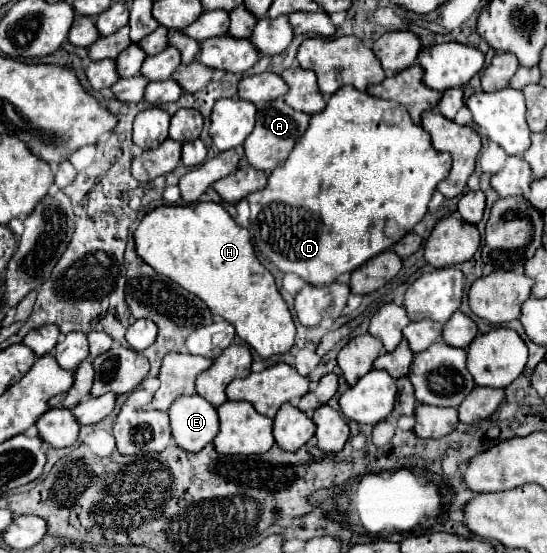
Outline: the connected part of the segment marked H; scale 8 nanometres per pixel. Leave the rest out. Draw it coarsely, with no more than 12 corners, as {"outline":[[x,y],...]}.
{"outline":[[221,204],[159,206],[135,232],[153,270],[285,354],[291,312]]}

